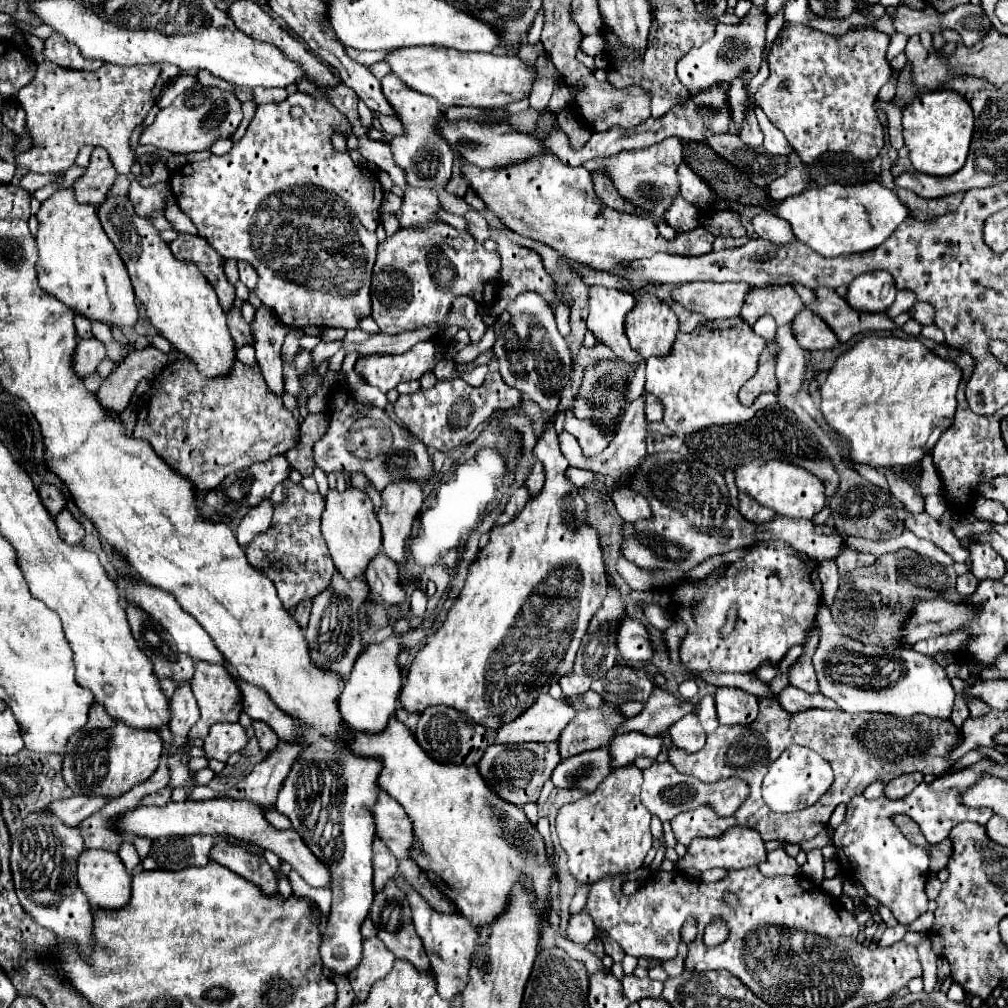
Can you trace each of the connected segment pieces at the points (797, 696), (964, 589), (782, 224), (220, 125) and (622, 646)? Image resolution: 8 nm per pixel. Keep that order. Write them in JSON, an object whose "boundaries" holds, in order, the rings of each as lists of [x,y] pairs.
{"boundaries":[[[[784,687],[776,699],[782,705],[782,709],[786,709],[788,713],[798,713],[798,711],[814,709],[814,707],[838,709],[838,705],[834,705],[834,701],[830,701],[828,697],[824,697],[820,693],[806,693],[796,687]]],[[[966,573],[966,575],[960,575],[960,577],[958,577],[956,589],[958,589],[958,593],[960,593],[960,595],[970,597],[970,595],[976,591],[978,583],[980,583],[980,581],[978,581],[978,579],[976,579],[972,573]]],[[[762,211],[762,213],[758,213],[758,215],[752,219],[752,223],[754,223],[754,231],[756,231],[762,239],[774,241],[776,245],[788,245],[788,243],[796,241],[794,231],[790,229],[790,223],[788,223],[788,221],[782,221],[782,219],[776,217],[774,213]]],[[[196,85],[186,89],[182,95],[178,95],[170,107],[160,109],[154,123],[144,129],[140,137],[140,145],[152,145],[160,151],[182,153],[182,155],[204,151],[210,149],[214,141],[222,137],[232,137],[240,121],[242,121],[242,109],[234,93],[216,87]]],[[[624,617],[620,621],[616,641],[618,641],[618,651],[626,661],[630,663],[650,661],[652,647],[648,641],[648,631],[640,621]]]]}

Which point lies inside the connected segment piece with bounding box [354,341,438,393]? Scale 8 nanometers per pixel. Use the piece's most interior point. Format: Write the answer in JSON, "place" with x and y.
{"place":[383,371]}

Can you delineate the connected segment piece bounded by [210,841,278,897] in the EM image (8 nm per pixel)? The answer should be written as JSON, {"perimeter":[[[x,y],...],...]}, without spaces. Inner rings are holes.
{"perimeter":[[[222,841],[216,847],[212,847],[210,859],[228,867],[230,871],[244,877],[246,881],[258,885],[262,889],[262,893],[266,893],[268,897],[278,895],[276,875],[264,857],[250,855],[246,849],[234,847],[234,845],[228,845],[226,841]]]}

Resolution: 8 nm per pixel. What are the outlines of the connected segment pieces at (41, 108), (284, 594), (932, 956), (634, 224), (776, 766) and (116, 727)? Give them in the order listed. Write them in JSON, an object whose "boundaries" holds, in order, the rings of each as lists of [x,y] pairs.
{"boundaries":[[[[52,61],[40,63],[34,81],[24,89],[20,89],[18,93],[18,103],[26,111],[26,129],[32,137],[32,145],[28,151],[16,155],[16,165],[22,165],[32,173],[66,171],[76,163],[76,155],[84,145],[96,145],[110,153],[110,159],[118,173],[130,175],[130,167],[134,163],[134,153],[130,149],[130,135],[134,127],[146,119],[148,111],[156,103],[160,71],[162,65],[118,67],[106,63],[98,71],[76,71],[76,69],[62,69]]],[[[290,479],[276,485],[270,499],[274,503],[272,525],[264,535],[258,535],[246,547],[246,557],[254,569],[270,577],[278,589],[282,605],[290,611],[302,601],[314,599],[318,593],[322,593],[334,575],[334,563],[330,561],[326,541],[320,533],[324,499],[320,493],[308,493],[300,483],[292,483]]],[[[924,939],[922,943],[916,945],[918,949],[918,955],[920,955],[920,961],[922,961],[922,967],[924,967],[924,991],[931,993],[936,987],[936,953],[932,951],[930,947],[930,941]]],[[[548,149],[526,163],[498,169],[480,169],[462,161],[460,171],[468,187],[474,189],[486,209],[492,211],[506,229],[524,239],[540,241],[560,255],[598,271],[610,271],[618,263],[632,263],[642,257],[652,257],[658,251],[678,255],[702,255],[712,251],[714,235],[704,227],[678,233],[674,241],[666,241],[658,233],[658,227],[654,227],[654,221],[604,205],[594,195],[590,173],[584,167],[562,165]]],[[[788,747],[768,769],[764,783],[762,783],[762,795],[766,805],[772,811],[778,813],[790,813],[790,811],[800,811],[814,805],[817,798],[820,798],[826,789],[831,785],[830,780],[834,778],[834,773],[830,764],[818,757],[812,749],[806,747]]],[[[94,705],[94,709],[90,709],[90,713],[88,713],[88,723],[82,729],[78,729],[78,733],[74,733],[74,737],[70,737],[70,741],[66,745],[66,753],[64,753],[64,761],[62,761],[62,775],[64,775],[66,785],[74,791],[74,795],[114,799],[114,797],[120,797],[126,791],[130,791],[134,785],[144,783],[158,769],[160,755],[162,755],[162,739],[158,737],[158,733],[130,729],[130,727],[114,721],[104,711],[102,705]]]]}

